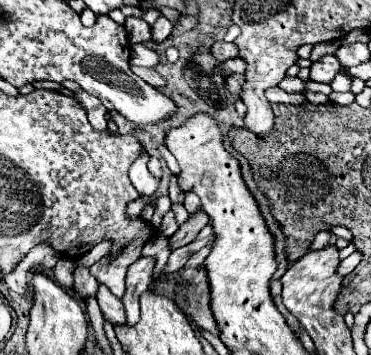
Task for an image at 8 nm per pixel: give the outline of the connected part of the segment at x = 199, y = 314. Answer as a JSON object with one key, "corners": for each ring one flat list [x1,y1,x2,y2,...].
{"corners":[[209,246,189,258,189,262,175,274,163,274,161,280,153,282,153,290,169,296,197,326,219,336,217,324,209,308,209,282,203,268,203,260,211,252]]}

